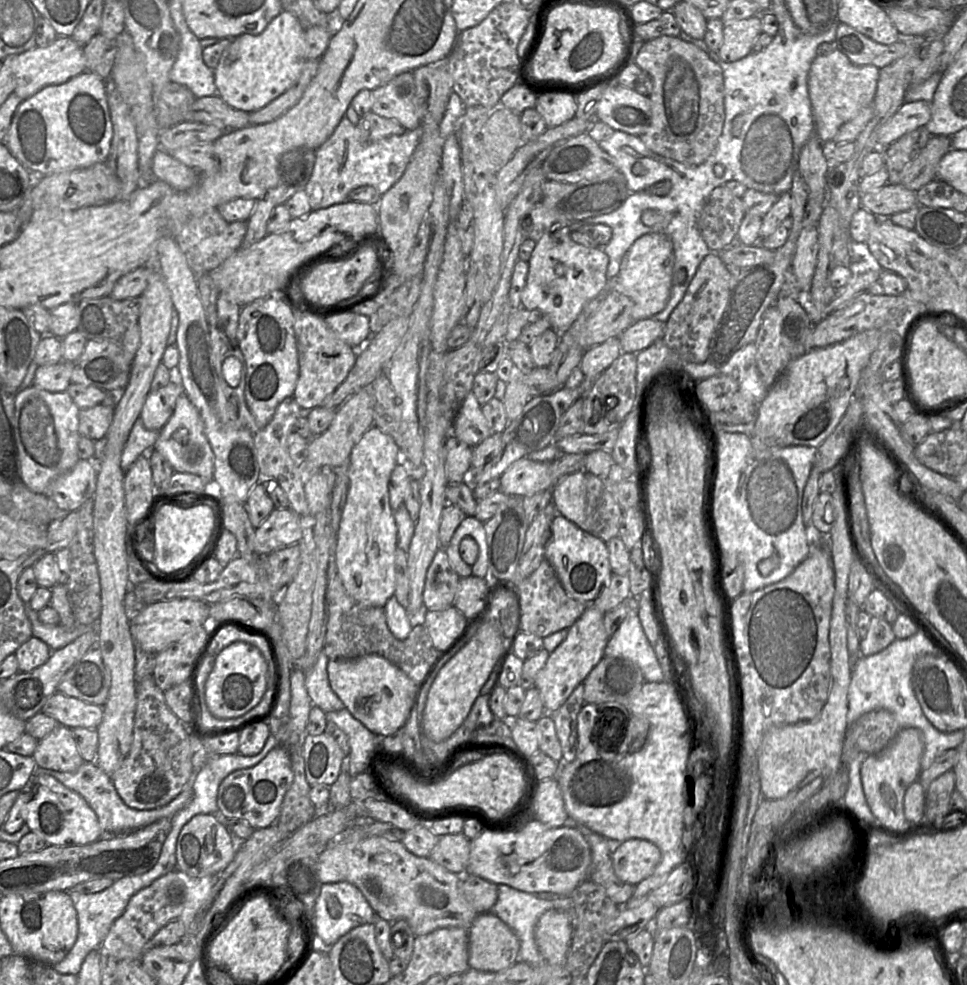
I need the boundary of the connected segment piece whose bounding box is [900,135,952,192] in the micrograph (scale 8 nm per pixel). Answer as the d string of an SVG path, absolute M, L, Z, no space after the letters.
M932 136L919 156L906 165L900 184L918 192L924 185L935 180L941 159L951 150L951 140L949 136Z

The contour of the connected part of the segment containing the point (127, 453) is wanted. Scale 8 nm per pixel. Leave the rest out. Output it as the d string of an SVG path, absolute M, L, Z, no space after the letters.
M140 417L135 421L121 457L121 467L125 471L133 465L139 456L148 454L153 449L159 432L146 429Z

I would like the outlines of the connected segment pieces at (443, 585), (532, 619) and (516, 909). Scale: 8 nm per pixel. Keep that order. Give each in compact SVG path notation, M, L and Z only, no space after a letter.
M440 547L426 572L422 595L424 609L440 610L453 606L459 579L449 563L445 549Z
M543 560L539 567L515 588L520 598L521 631L540 638L570 628L588 605L566 594L554 569L546 560Z
M505 884L498 885L498 898L491 912L506 923L516 934L520 942L519 960L530 965L541 965L545 961L535 942L534 929L540 916L550 909L568 911L571 913L570 896L559 896L553 899L541 899L535 894L523 892Z

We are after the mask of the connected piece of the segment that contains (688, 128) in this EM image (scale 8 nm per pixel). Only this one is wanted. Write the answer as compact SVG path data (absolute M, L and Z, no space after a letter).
M666 35L646 41L634 62L653 80L653 90L649 95L652 109L651 122L640 139L649 150L665 158L689 166L704 163L717 146L725 120L724 78L720 65L696 45L684 41L679 36Z

